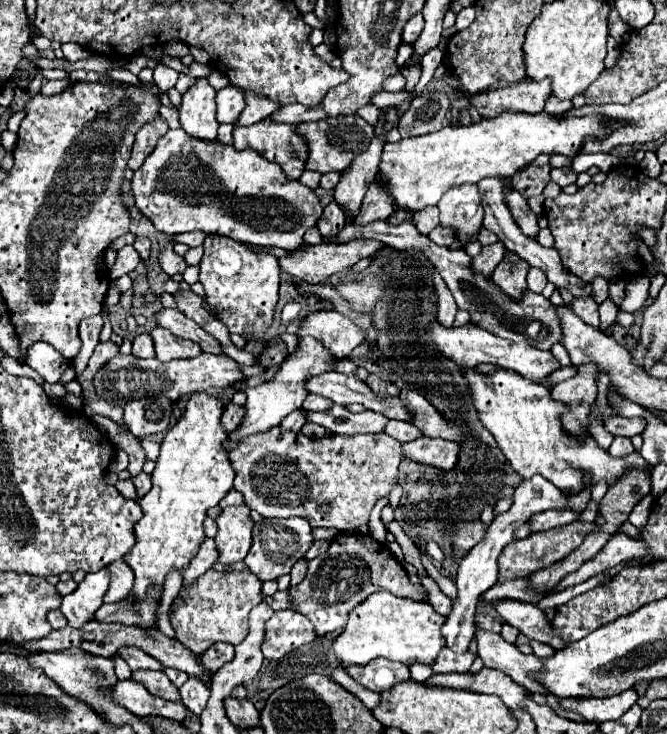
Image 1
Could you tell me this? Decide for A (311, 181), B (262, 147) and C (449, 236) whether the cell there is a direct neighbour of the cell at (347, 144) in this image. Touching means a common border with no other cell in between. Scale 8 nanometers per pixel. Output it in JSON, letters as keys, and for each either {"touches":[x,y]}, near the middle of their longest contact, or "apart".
{"A":{"touches":[314,170]},"B":{"touches":[307,145]},"C":"apart"}

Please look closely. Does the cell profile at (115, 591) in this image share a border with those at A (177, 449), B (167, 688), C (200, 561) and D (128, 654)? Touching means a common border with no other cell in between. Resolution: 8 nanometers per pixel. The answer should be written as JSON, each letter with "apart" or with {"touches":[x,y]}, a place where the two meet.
{"A":{"touches":[132,572]},"B":"apart","C":"apart","D":"apart"}

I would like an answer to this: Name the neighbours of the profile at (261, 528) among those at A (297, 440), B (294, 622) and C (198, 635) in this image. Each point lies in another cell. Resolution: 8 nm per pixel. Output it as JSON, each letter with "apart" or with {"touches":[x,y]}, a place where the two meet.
{"A":{"touches":[292,516]},"B":"apart","C":{"touches":[254,574]}}

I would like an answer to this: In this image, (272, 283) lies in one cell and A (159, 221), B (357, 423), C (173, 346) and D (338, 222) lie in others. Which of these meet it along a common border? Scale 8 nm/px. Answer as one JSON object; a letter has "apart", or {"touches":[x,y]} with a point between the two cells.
{"A":{"touches":[231,238]},"B":"apart","C":"apart","D":"apart"}

